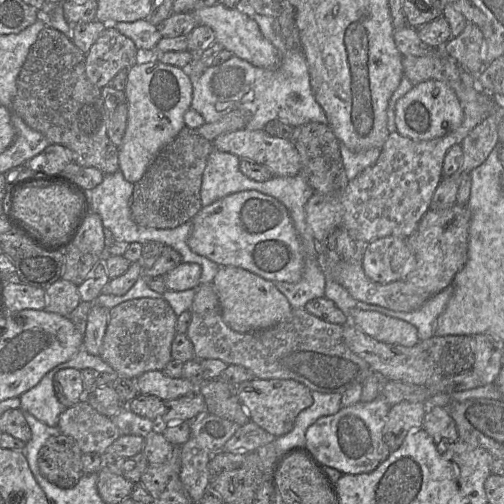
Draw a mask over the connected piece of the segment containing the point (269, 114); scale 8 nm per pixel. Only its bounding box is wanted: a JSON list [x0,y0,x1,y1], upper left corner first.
[190,12,328,130]

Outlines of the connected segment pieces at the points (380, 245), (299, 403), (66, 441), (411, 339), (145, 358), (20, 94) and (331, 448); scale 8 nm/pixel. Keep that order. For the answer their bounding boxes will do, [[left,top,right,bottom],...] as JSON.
[[362,236,413,284],[237,379,313,437],[38,434,84,488],[349,310,420,347],[100,298,177,379],[12,26,119,175],[305,394,390,474]]

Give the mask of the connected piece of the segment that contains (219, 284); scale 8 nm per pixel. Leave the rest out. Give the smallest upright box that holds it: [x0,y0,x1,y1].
[212,266,292,333]

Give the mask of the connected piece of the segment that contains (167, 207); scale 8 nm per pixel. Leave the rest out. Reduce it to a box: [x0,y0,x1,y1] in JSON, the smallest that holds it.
[130,127,213,229]

